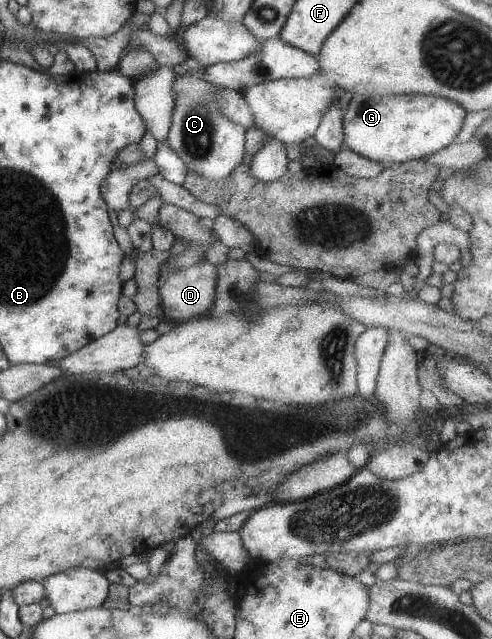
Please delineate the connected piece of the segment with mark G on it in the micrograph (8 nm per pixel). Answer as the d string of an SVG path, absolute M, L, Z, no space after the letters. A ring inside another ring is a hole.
M356 94L343 103L345 147L362 158L395 167L425 158L450 146L464 124L467 110L459 102L433 94L369 96Z

